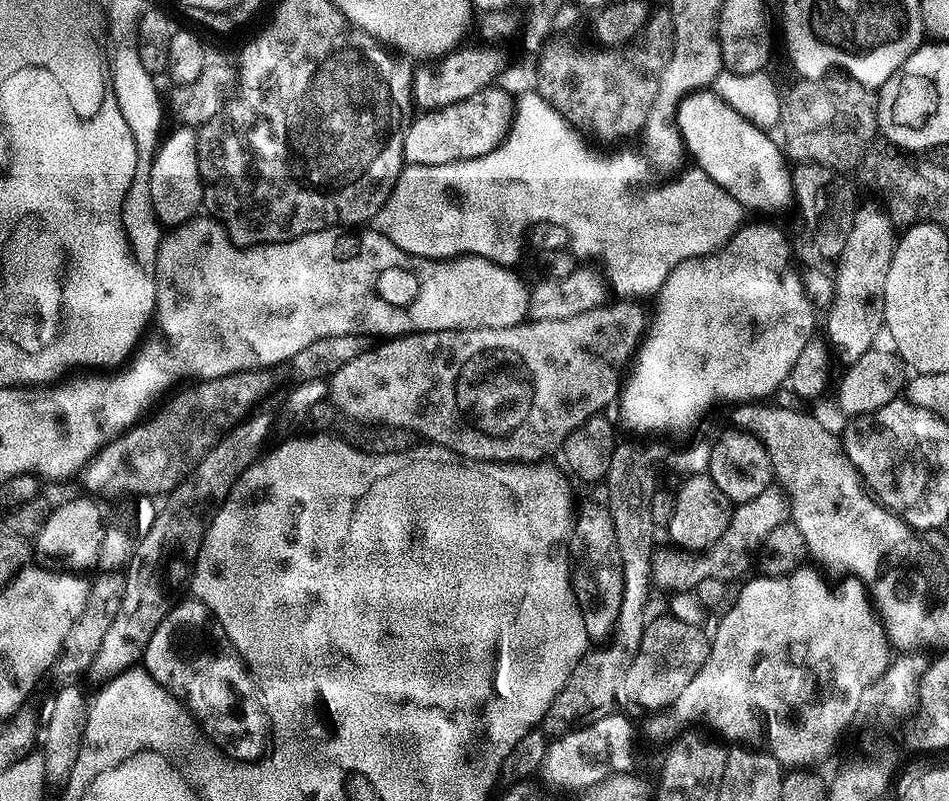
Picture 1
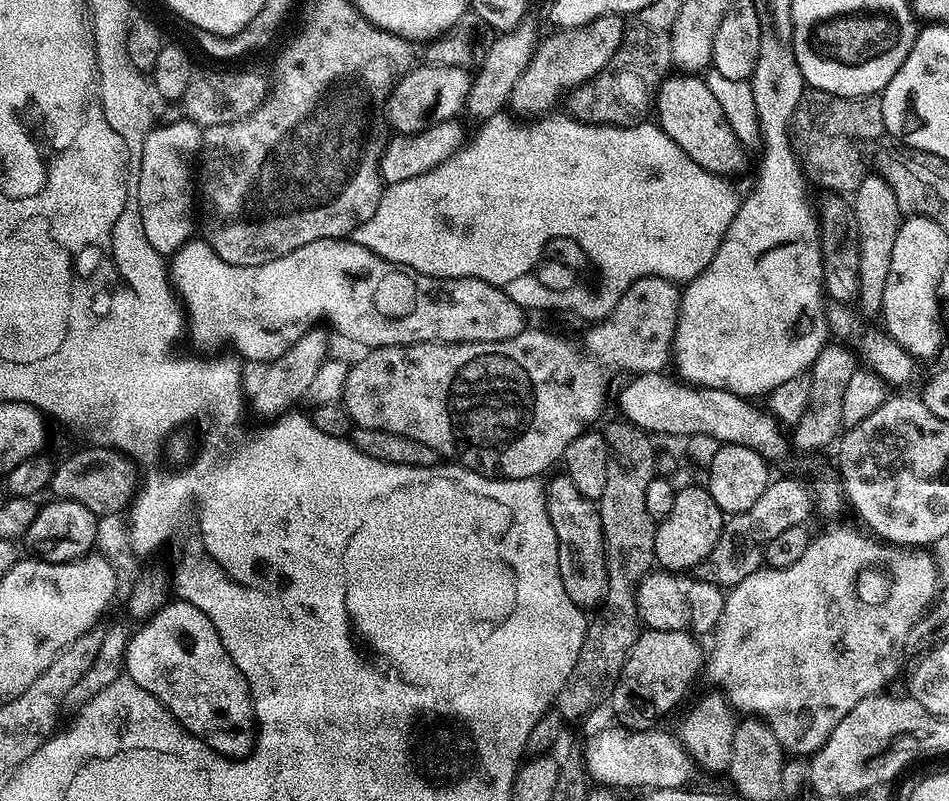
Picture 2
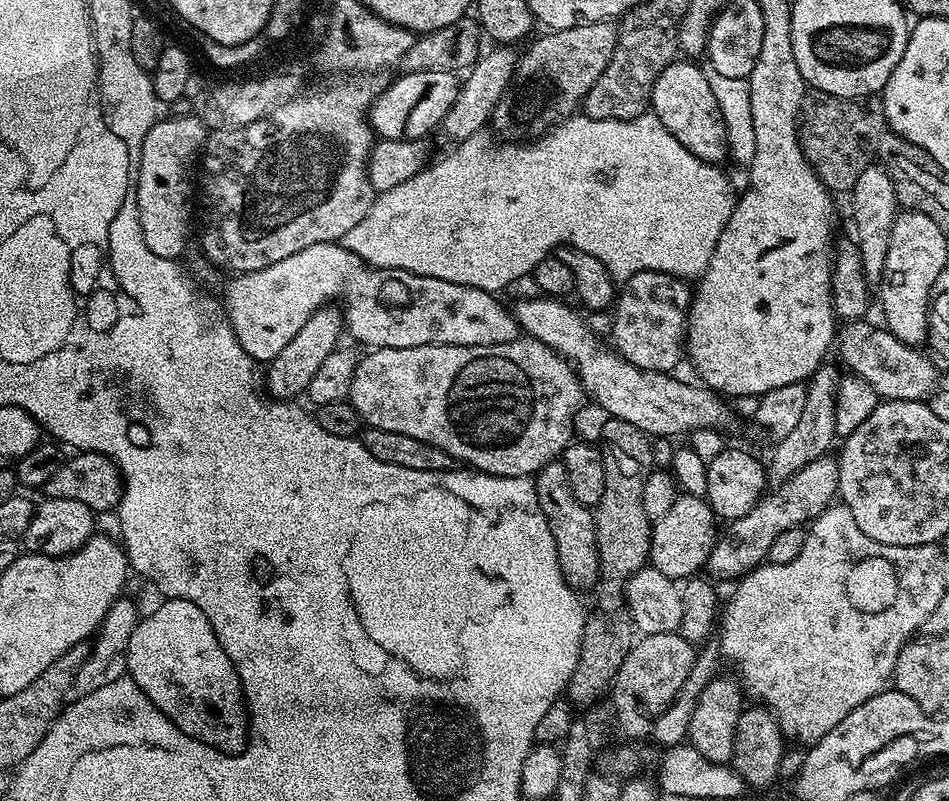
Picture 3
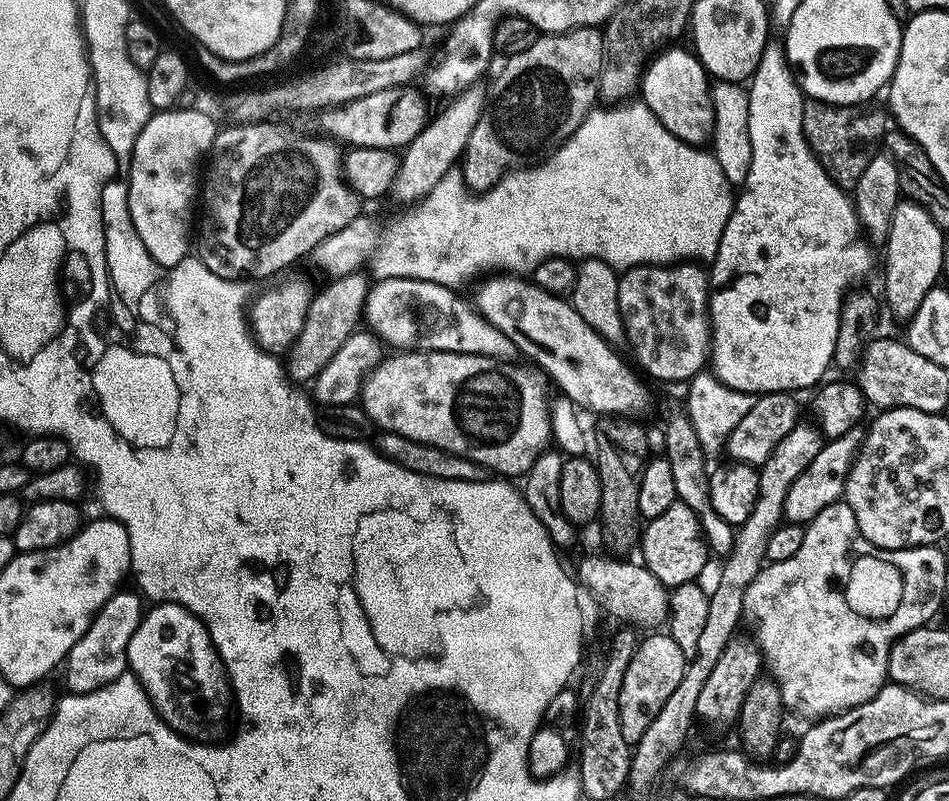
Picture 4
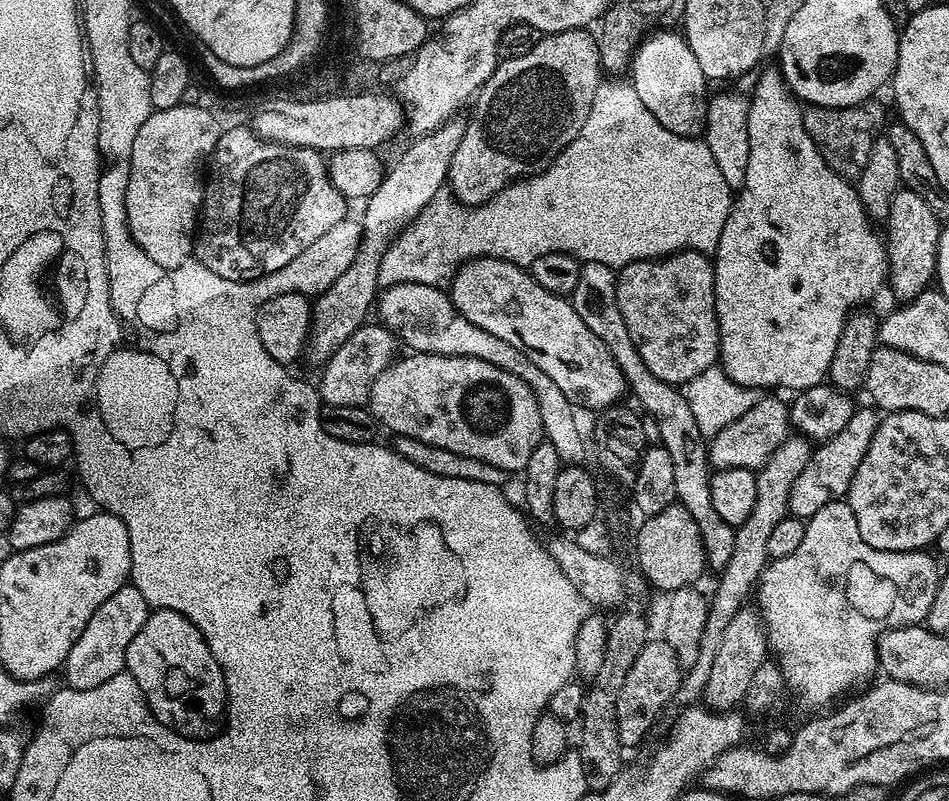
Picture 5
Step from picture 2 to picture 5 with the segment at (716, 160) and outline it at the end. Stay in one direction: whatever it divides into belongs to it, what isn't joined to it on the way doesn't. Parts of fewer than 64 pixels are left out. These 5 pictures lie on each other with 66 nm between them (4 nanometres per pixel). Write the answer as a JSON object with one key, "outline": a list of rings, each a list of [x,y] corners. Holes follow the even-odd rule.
{"outline":[[[656,30],[639,41],[636,51],[632,54],[630,83],[638,98],[642,98],[642,106],[646,106],[646,110],[650,110],[650,114],[654,114],[654,118],[658,118],[662,126],[666,126],[666,130],[693,138],[699,137],[705,131],[709,103],[706,97],[709,95],[710,84],[702,74],[702,66],[698,66],[698,58],[694,58],[694,50],[690,50],[688,41],[679,31]]]}

